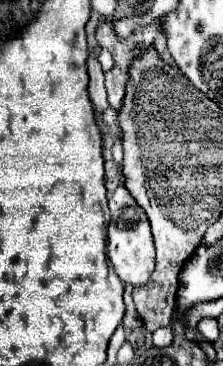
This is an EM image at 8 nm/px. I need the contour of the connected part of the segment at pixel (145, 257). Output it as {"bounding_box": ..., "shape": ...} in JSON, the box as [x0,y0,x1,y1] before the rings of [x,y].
{"bounding_box":[108,186,154,286],"shape":[[[124,186],[116,188],[116,192],[108,200],[108,204],[110,204],[110,212],[112,212],[112,220],[108,226],[110,264],[122,282],[132,284],[132,286],[148,284],[148,280],[154,272],[154,244],[152,244],[152,232],[150,232],[148,218]]]}

